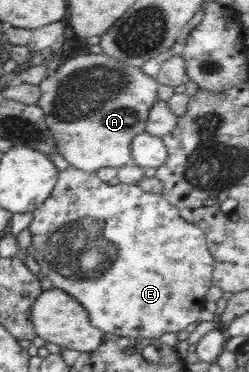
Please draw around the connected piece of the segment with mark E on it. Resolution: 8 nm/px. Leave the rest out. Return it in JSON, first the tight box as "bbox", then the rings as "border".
{"bbox":[28,167,215,339],"border":[[[67,167],[58,172],[57,184],[53,187],[49,198],[41,204],[33,213],[31,225],[28,229],[32,235],[32,244],[35,249],[34,259],[39,264],[42,273],[47,277],[54,288],[63,290],[88,312],[90,323],[105,333],[119,335],[129,339],[159,338],[165,332],[179,332],[190,330],[199,321],[199,313],[205,308],[206,294],[213,285],[213,272],[215,260],[205,239],[203,230],[186,222],[179,215],[177,207],[161,194],[145,192],[137,184],[118,183],[109,185],[101,181],[96,173],[89,173],[75,167]]]}

